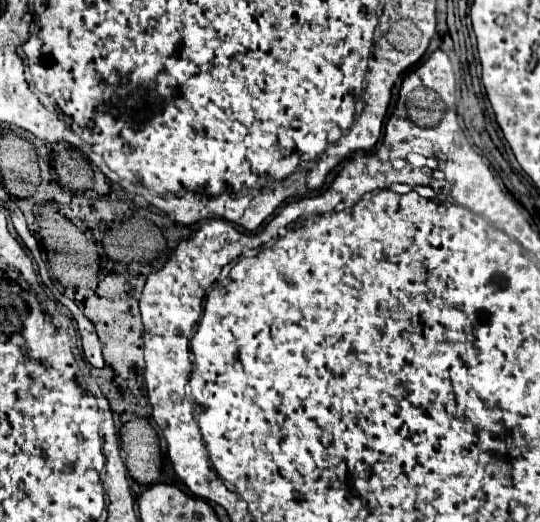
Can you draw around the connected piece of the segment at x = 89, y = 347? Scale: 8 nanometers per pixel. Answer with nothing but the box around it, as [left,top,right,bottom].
[82,335,104,367]

